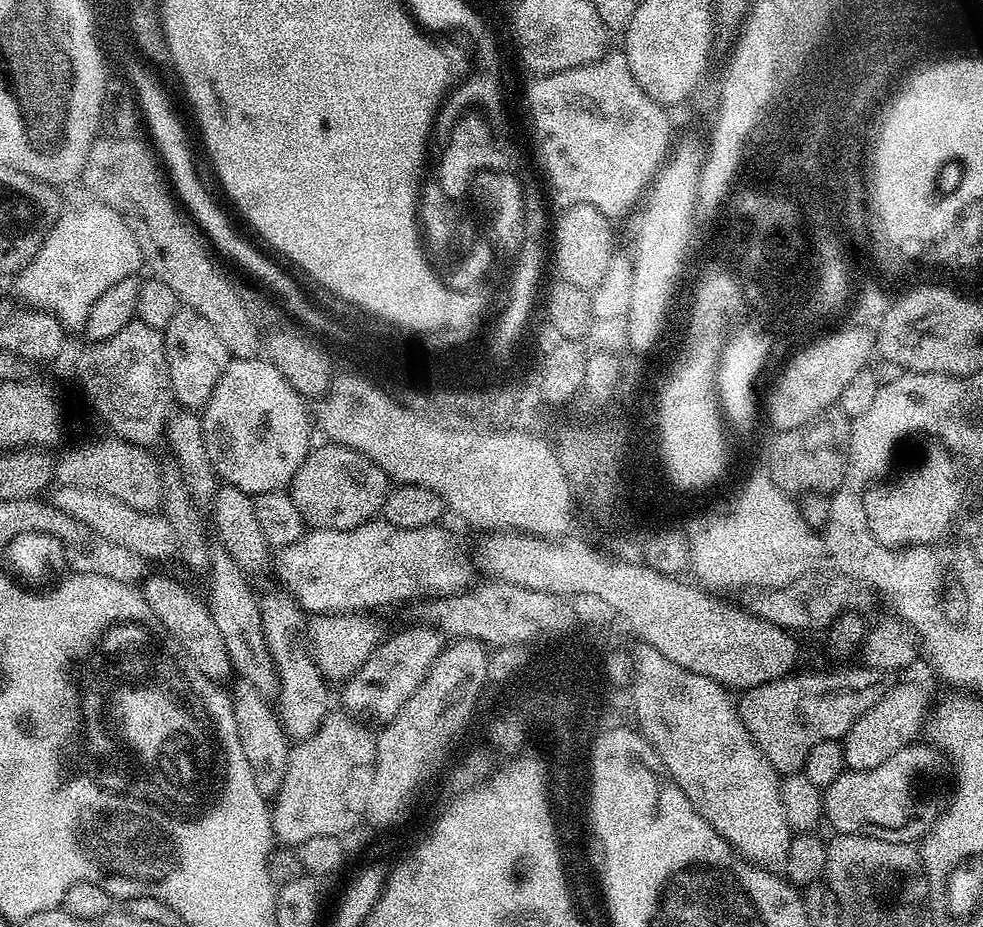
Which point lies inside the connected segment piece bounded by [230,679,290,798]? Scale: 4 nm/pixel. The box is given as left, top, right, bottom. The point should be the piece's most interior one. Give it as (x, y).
(266, 746)

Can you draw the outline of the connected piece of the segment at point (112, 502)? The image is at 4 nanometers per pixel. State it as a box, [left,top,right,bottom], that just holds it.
[50,486,178,562]

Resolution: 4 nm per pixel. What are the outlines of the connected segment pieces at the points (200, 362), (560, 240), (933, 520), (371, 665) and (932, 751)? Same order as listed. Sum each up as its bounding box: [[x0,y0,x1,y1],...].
[[163,306,230,410],[554,204,614,290],[864,446,956,547],[343,627,446,722],[823,742,946,845]]

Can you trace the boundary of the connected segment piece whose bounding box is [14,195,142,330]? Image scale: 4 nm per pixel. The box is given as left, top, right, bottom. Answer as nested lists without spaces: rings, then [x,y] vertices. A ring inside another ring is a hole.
[[[85,195],[84,200],[72,200],[63,205],[60,217],[52,227],[52,233],[44,240],[44,245],[38,254],[20,272],[15,273],[15,295],[27,307],[41,308],[52,316],[57,316],[65,329],[83,329],[85,322],[90,318],[90,310],[114,282],[122,282],[122,278],[136,276],[142,268],[140,247],[132,231],[126,226],[124,219],[110,206],[103,204],[98,198]]]

